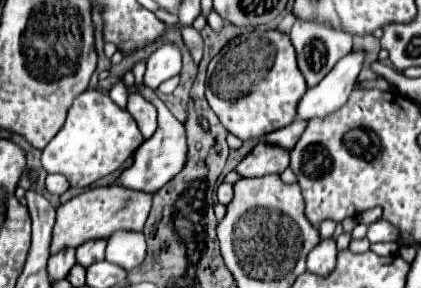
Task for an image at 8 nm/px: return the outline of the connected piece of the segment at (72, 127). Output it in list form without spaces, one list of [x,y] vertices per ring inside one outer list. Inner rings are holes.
[[[88,89],[74,99],[64,127],[42,149],[42,167],[46,173],[64,173],[72,187],[90,187],[100,177],[120,169],[142,141],[144,137],[126,109],[120,109],[108,95]]]

